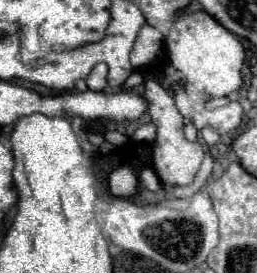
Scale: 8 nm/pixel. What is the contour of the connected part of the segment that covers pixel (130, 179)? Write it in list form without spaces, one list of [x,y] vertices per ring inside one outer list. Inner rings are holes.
[[[129,165],[117,167],[109,175],[109,191],[113,197],[123,197],[123,199],[135,197],[139,191],[139,179],[137,179],[135,171]]]

